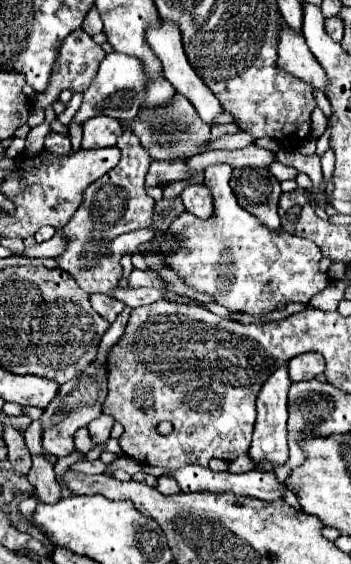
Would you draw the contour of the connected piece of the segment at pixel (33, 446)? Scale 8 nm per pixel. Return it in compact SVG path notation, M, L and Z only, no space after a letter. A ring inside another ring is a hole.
M34 420L34 422L28 426L23 436L26 446L32 455L44 454L44 456L46 456L48 460L50 460L50 462L55 465L57 458L44 452L42 447L42 426L40 426L40 420Z

